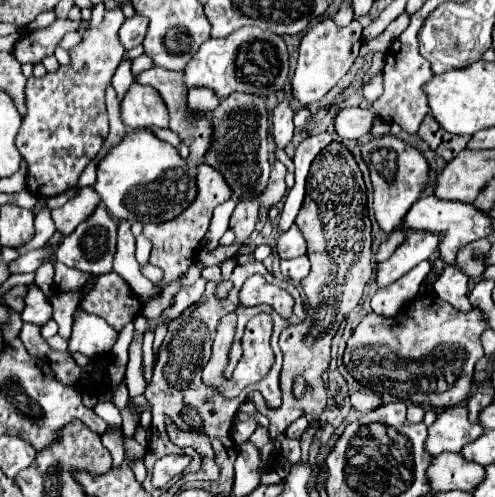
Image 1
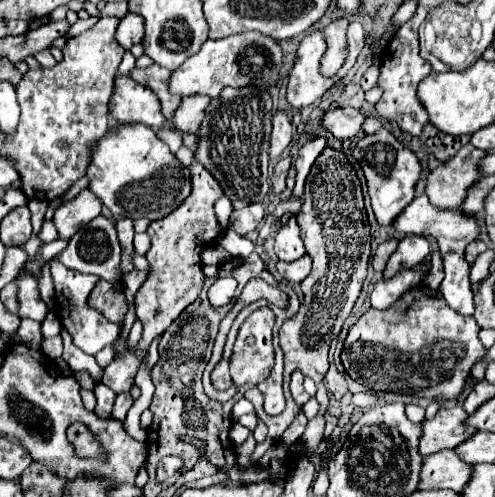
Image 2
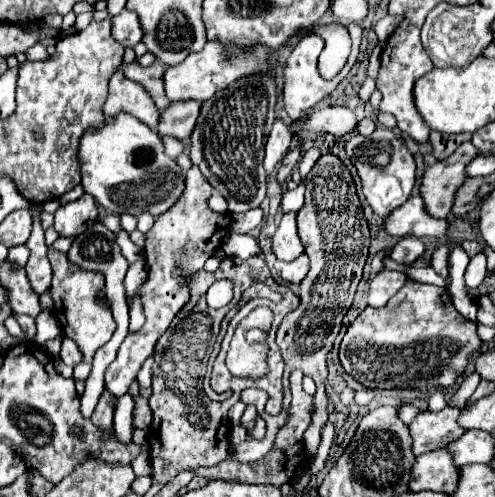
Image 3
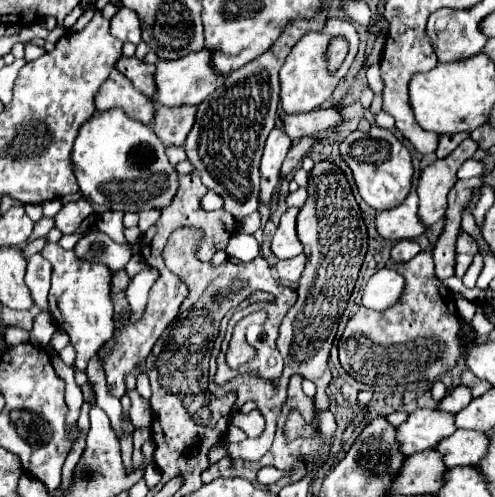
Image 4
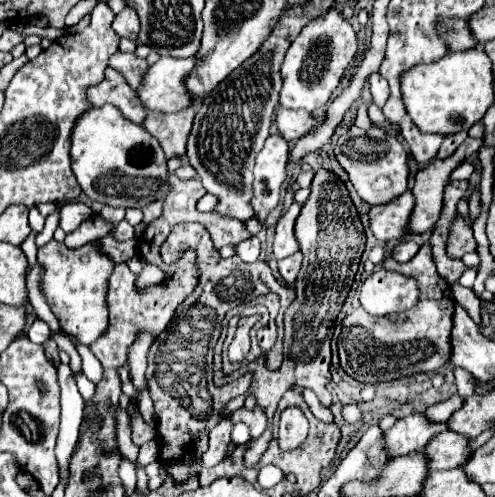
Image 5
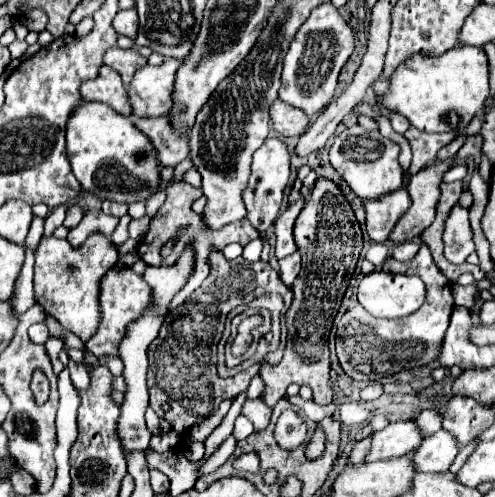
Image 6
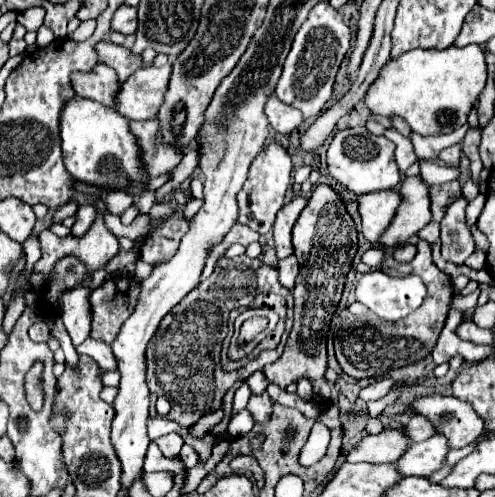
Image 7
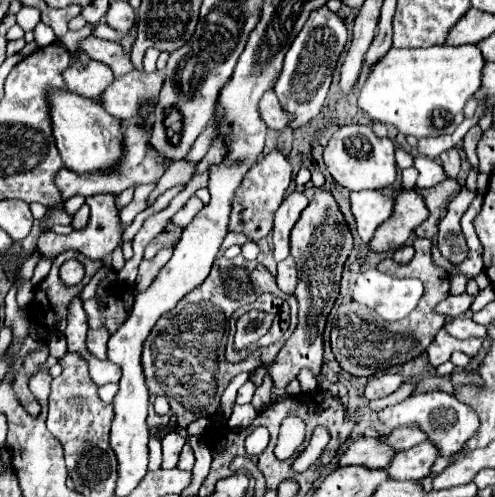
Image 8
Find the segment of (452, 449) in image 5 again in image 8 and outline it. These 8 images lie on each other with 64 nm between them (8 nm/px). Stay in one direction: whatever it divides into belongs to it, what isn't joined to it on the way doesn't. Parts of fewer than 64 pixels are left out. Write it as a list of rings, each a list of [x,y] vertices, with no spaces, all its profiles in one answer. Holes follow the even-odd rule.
[[[424,440],[408,450],[396,452],[388,464],[388,476],[392,480],[422,480],[428,476],[430,466],[434,464],[438,450],[432,442]]]

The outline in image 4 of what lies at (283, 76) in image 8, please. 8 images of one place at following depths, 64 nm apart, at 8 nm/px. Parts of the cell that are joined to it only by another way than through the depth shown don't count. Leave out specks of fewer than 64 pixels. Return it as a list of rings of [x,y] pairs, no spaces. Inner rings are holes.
[[[328,18],[326,26],[322,30],[308,32],[306,36],[302,36],[294,44],[292,52],[286,56],[286,62],[284,62],[282,70],[280,70],[280,84],[282,84],[280,102],[282,102],[284,112],[286,114],[292,114],[292,112],[310,112],[310,110],[320,108],[322,102],[326,102],[330,98],[330,94],[334,92],[334,88],[338,86],[338,82],[346,76],[350,64],[356,58],[356,52],[358,52],[358,34],[356,34],[356,28],[348,20],[342,20],[342,18]],[[334,36],[342,36],[348,42],[348,58],[342,62],[342,66],[336,72],[330,72],[326,68],[326,52],[328,52],[328,46],[330,46],[330,42],[332,42]]]

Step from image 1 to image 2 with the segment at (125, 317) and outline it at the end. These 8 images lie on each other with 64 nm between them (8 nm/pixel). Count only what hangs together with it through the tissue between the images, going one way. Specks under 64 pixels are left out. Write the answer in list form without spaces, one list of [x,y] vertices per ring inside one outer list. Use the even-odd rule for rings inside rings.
[[[100,280],[100,284],[96,284],[94,292],[90,294],[90,306],[104,312],[104,316],[108,316],[108,320],[120,324],[120,320],[124,320],[124,314],[128,310],[126,298],[122,292],[116,292],[112,288],[110,282]]]

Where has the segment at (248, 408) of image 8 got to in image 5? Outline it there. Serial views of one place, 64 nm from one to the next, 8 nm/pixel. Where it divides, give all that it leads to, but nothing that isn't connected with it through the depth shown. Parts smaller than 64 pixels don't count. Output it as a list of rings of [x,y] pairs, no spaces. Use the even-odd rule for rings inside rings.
[[[238,422],[238,424],[234,426],[234,432],[232,432],[232,442],[234,442],[234,444],[246,444],[248,440],[250,440],[250,428],[248,428],[246,424]]]

